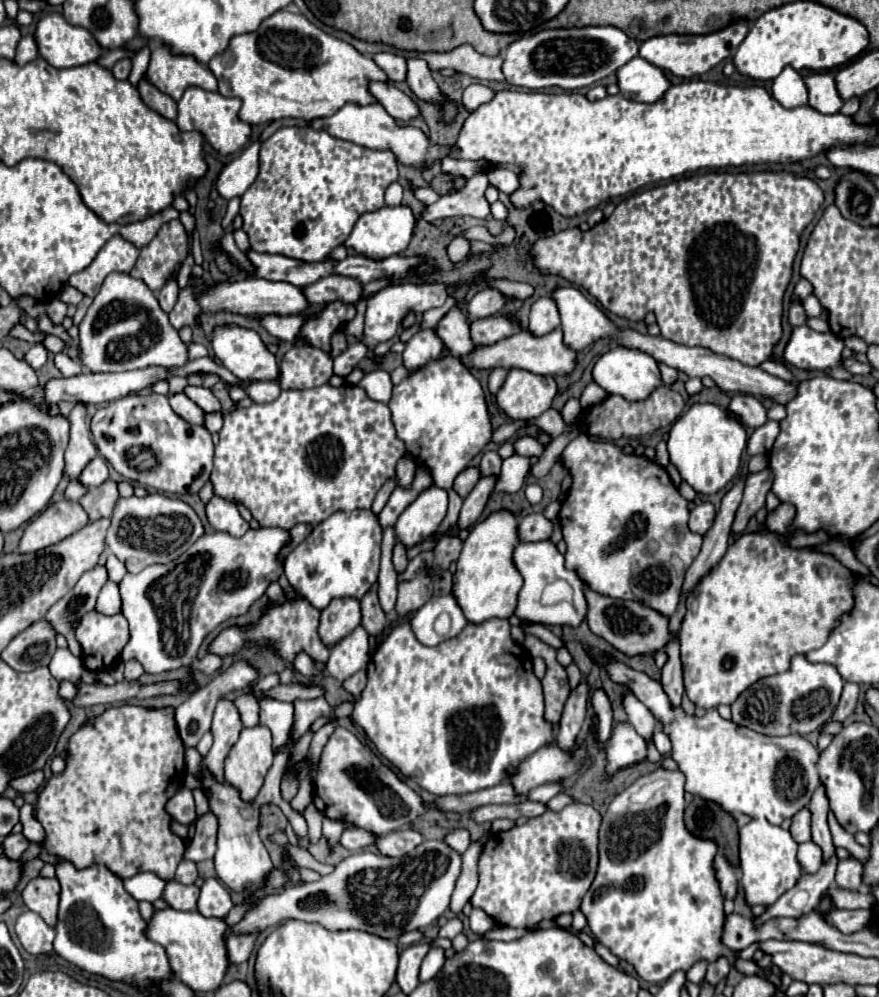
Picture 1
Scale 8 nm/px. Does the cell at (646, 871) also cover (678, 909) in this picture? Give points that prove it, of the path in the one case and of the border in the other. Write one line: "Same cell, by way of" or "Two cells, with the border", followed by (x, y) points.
Same cell, by way of (677, 910)

